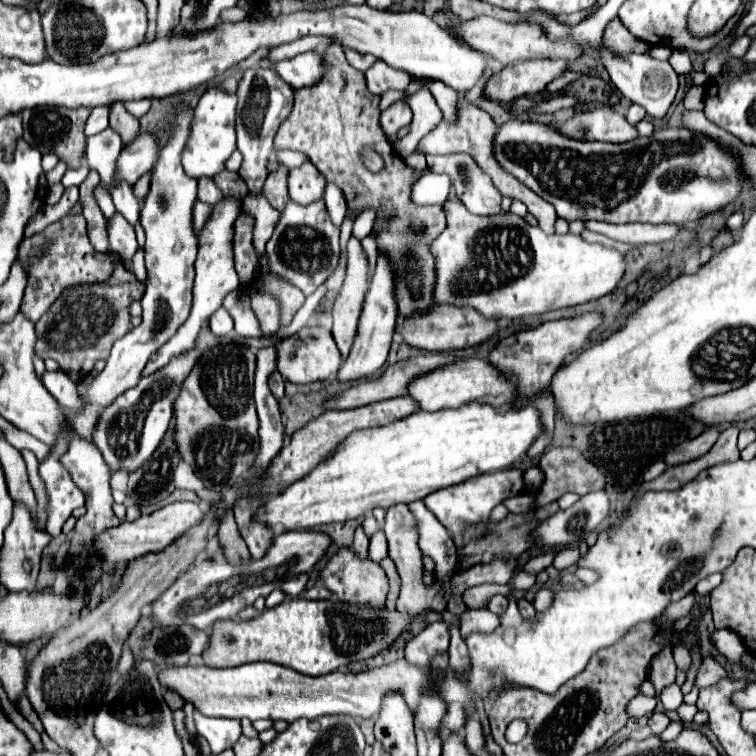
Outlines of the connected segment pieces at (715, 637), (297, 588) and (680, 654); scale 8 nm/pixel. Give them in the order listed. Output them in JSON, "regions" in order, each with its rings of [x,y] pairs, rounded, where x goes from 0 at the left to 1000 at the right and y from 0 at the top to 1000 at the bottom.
{"regions":[[[[947,833],[939,839],[939,847],[944,852],[944,857],[952,862],[952,868],[958,868],[963,876],[981,876],[981,868],[987,865],[987,854],[981,852],[981,844],[974,836],[960,833]]],[[[397,759],[397,762],[386,765],[386,767],[378,767],[378,770],[373,772],[373,780],[376,780],[381,788],[392,788],[392,786],[397,786],[399,780],[405,780],[407,765],[410,765],[407,759]]],[[[897,852],[897,857],[892,860],[892,873],[894,873],[897,884],[902,884],[905,889],[913,884],[915,870],[913,870],[913,860],[907,857],[907,852]]]]}

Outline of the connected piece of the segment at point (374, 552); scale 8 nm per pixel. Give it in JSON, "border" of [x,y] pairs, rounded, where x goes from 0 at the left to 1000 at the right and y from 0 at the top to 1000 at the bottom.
{"border":[[[497,704],[492,712],[489,712],[489,738],[495,743],[503,743],[505,738],[513,735],[513,722],[511,722],[511,712],[508,712],[508,704]]]}

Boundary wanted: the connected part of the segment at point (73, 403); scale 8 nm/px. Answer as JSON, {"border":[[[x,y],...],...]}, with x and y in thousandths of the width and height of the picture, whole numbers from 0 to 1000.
{"border":[[[61,492],[56,508],[77,529],[79,537],[93,540],[93,545],[103,545],[103,540],[108,540],[108,524],[103,524],[103,511],[85,492]]]}

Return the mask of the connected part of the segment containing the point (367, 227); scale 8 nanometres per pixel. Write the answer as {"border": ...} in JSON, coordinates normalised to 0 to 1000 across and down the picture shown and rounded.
{"border":[[[487,275],[484,280],[479,280],[479,283],[474,286],[474,291],[471,291],[471,296],[468,296],[468,312],[476,315],[476,317],[479,317],[481,312],[487,312],[487,310],[492,307],[495,294],[497,294],[497,280],[495,280],[495,275]]]}

